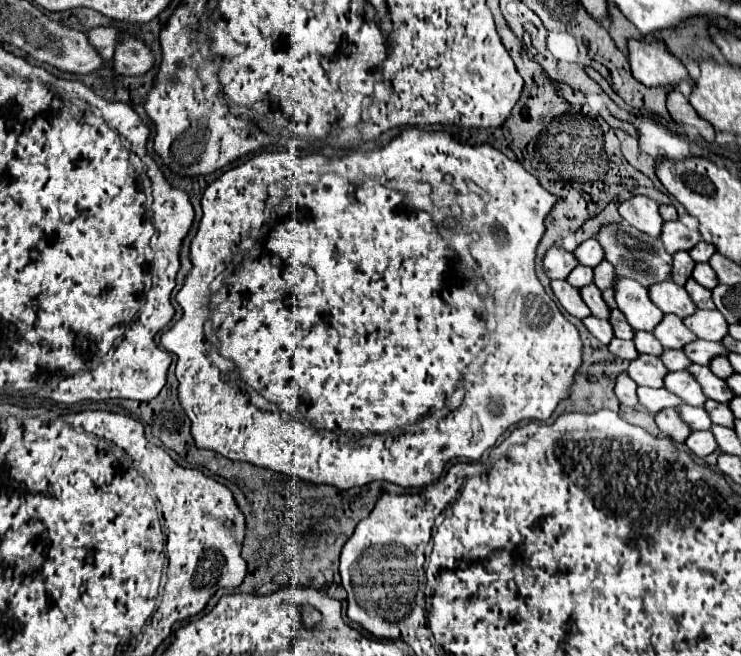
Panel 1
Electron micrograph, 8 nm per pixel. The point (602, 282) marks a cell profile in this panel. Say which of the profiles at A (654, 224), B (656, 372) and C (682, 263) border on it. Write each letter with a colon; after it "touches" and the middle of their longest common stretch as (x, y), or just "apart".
A: apart
B: apart
C: apart

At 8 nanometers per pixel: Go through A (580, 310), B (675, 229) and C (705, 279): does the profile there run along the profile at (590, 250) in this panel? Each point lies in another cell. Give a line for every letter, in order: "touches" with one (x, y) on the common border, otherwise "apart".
A: apart
B: apart
C: apart

